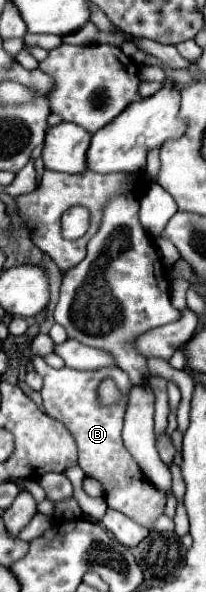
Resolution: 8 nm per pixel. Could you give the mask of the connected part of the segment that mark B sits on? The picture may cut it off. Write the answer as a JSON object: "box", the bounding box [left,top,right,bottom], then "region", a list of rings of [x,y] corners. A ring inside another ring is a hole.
{"box":[31,355,165,529],"region":[[[31,355],[33,369],[43,377],[45,385],[41,389],[45,413],[49,413],[53,419],[61,421],[71,435],[77,441],[79,447],[79,467],[85,471],[87,477],[101,483],[105,491],[105,501],[111,509],[117,509],[137,523],[151,529],[153,521],[163,513],[165,509],[165,491],[155,487],[141,471],[137,461],[129,455],[121,441],[121,421],[125,417],[127,405],[129,405],[129,393],[133,389],[129,375],[121,371],[119,367],[107,367],[99,371],[80,371],[69,367],[53,369],[47,365],[41,357]],[[101,379],[113,379],[121,391],[121,399],[113,403],[111,407],[101,405],[101,399],[97,399],[97,387],[101,385]]]}

